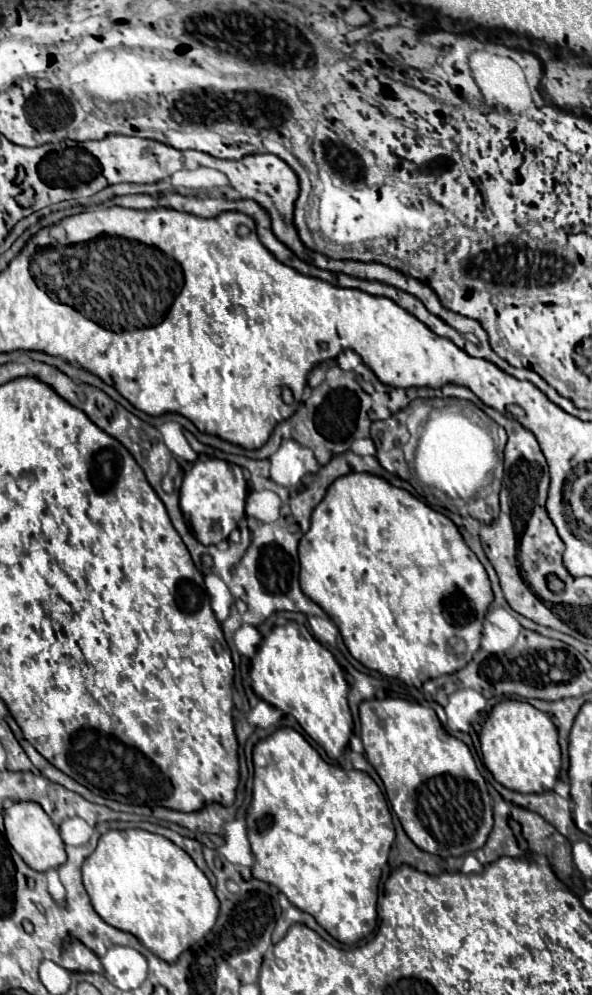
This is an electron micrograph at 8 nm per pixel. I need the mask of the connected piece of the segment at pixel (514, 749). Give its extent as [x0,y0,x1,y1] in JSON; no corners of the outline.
[479,700,561,794]

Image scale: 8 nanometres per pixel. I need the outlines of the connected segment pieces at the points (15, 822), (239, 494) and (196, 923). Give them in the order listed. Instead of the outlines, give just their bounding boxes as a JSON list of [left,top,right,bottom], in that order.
[[5,802,67,872],[181,457,247,546],[83,828,219,964]]

